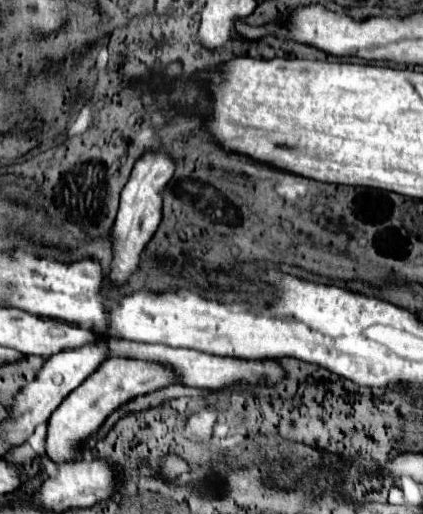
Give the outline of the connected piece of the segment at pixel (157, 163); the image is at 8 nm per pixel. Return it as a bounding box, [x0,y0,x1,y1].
[107,152,175,288]

